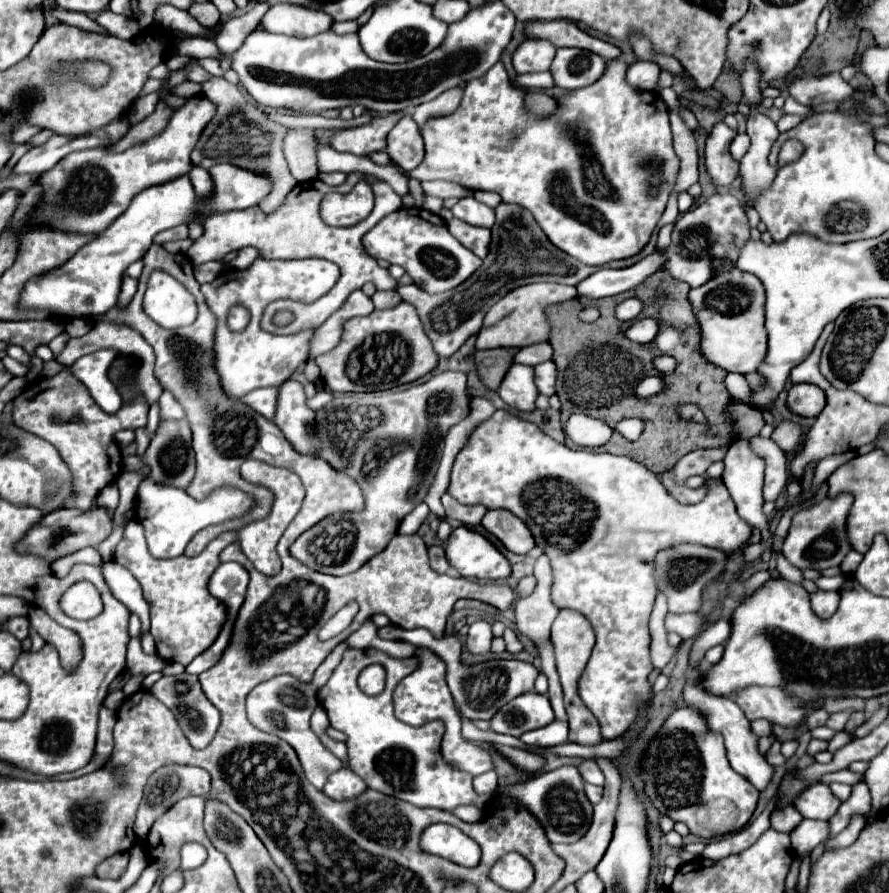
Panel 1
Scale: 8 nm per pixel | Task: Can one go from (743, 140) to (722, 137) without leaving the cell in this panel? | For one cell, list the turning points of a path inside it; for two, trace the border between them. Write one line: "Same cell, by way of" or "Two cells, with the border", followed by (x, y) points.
Two cells, with the border (738, 133), (737, 136), (734, 138), (734, 141), (732, 142), (729, 151), (732, 155), (732, 158), (735, 159), (736, 162), (740, 163)

